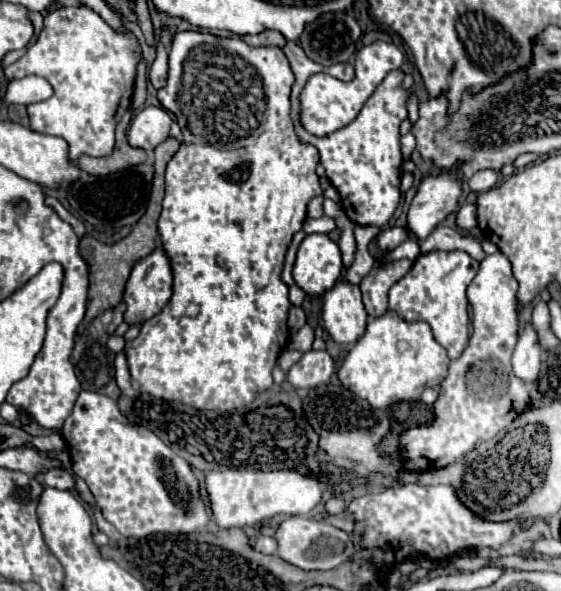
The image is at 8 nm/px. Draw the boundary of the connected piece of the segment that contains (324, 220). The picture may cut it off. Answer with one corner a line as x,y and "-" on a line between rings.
326,215
320,217
320,219
306,219
306,223
304,223
306,235
312,235
312,233
330,233
334,229
336,229
334,219
330,219

